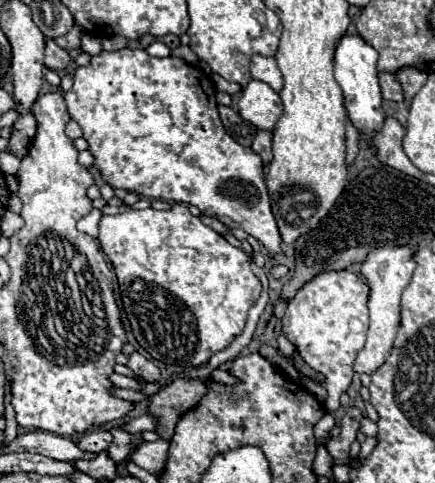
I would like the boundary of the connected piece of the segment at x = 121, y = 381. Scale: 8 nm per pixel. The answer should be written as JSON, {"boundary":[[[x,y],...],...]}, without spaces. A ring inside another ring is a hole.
{"boundary":[[[114,374],[114,376],[112,376],[112,382],[114,382],[118,388],[130,388],[130,390],[142,392],[142,386],[140,386],[140,384],[138,384],[134,378],[126,378],[126,376]]]}

